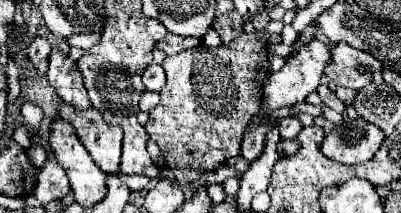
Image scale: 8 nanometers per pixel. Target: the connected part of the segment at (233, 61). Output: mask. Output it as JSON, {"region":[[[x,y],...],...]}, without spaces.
{"region":[[[242,33],[230,45],[216,49],[194,47],[166,57],[162,63],[166,85],[160,103],[150,111],[146,131],[162,149],[162,157],[180,187],[202,173],[218,169],[226,159],[240,155],[240,139],[252,115],[260,109],[262,81],[270,73],[266,43],[256,33]]]}

